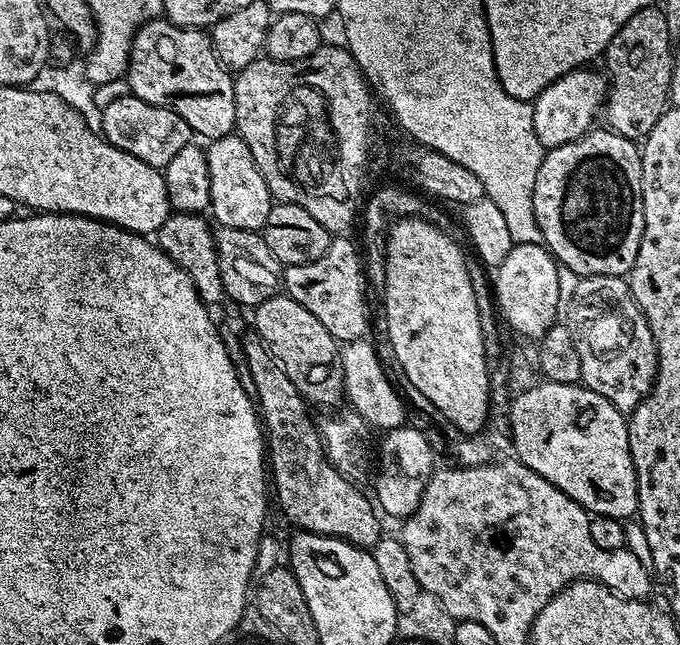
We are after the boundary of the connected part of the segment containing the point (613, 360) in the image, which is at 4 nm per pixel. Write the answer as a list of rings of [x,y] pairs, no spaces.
[[[585,276],[575,281],[566,323],[582,358],[584,387],[602,394],[619,412],[628,414],[652,393],[656,381],[656,343],[650,326],[634,302],[623,276]]]

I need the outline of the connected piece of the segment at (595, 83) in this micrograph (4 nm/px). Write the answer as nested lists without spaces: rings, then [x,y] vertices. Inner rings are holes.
[[[587,67],[576,69],[575,72],[567,72],[562,78],[558,78],[542,94],[538,94],[532,104],[534,114],[534,130],[538,138],[544,143],[545,149],[557,148],[566,142],[574,142],[580,136],[584,136],[593,127],[596,115],[601,115],[606,104],[609,81],[605,73],[588,72]]]

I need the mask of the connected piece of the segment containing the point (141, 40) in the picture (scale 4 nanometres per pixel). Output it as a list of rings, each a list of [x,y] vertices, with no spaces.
[[[153,18],[141,24],[132,40],[132,49],[128,55],[127,80],[127,91],[131,95],[142,98],[142,102],[150,102],[154,106],[172,108],[174,114],[178,114],[178,118],[182,118],[191,126],[197,137],[205,136],[205,141],[211,142],[223,136],[233,135],[236,127],[236,81],[233,73],[216,57],[212,37],[207,31],[199,28],[180,28],[167,18]]]

